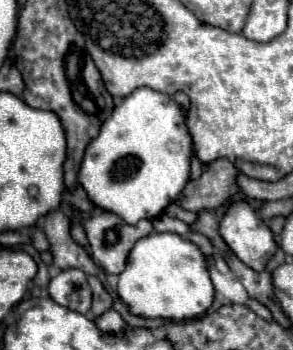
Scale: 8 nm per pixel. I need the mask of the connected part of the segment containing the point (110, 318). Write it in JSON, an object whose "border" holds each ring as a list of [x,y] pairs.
{"border":[[[106,310],[102,316],[98,316],[98,318],[94,318],[94,322],[96,322],[96,326],[100,328],[100,330],[104,330],[104,332],[120,332],[120,330],[124,330],[124,320],[120,318],[120,314],[118,312],[114,312],[114,310]]]}

